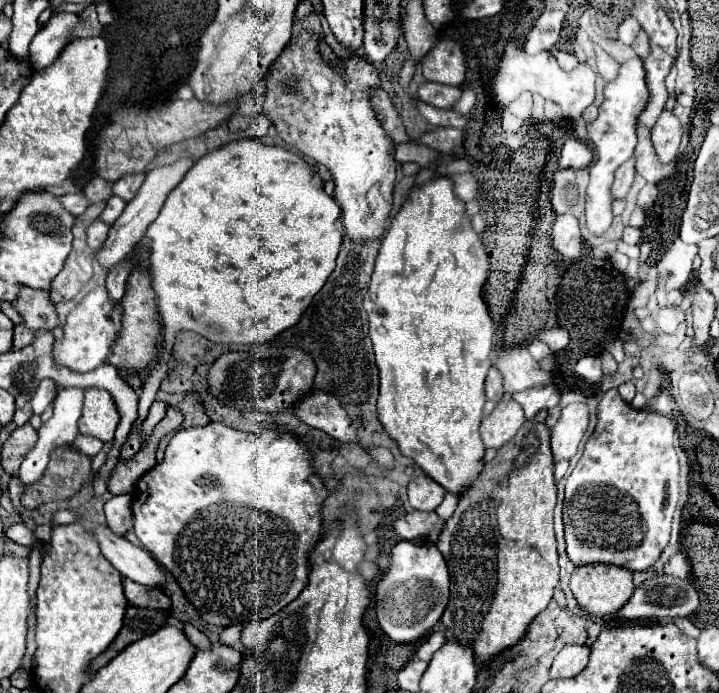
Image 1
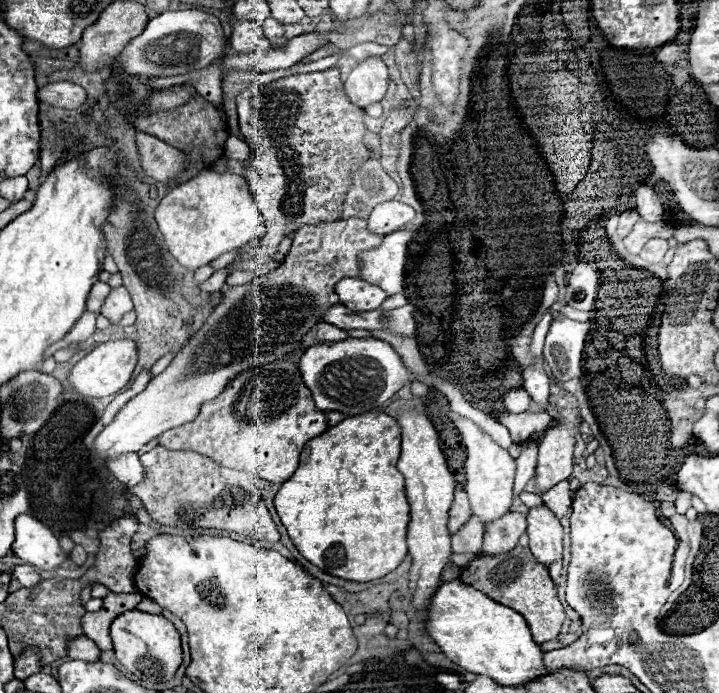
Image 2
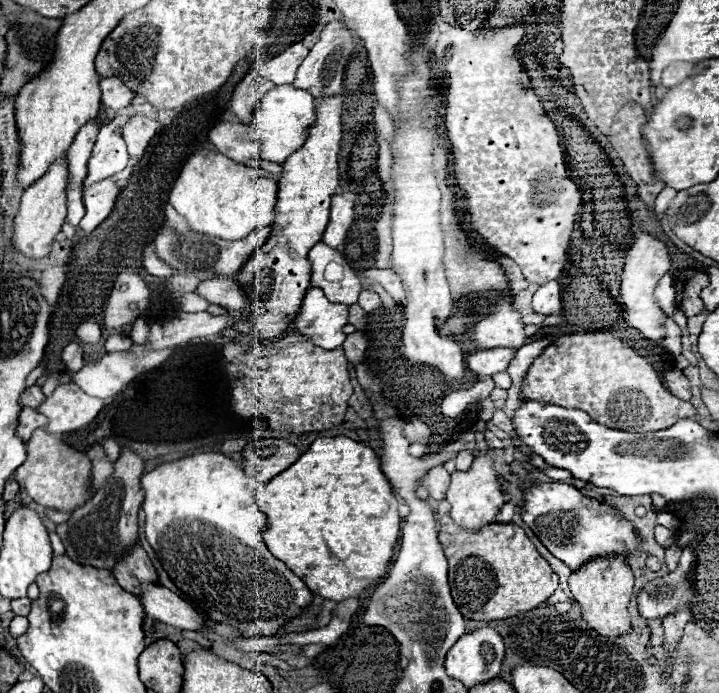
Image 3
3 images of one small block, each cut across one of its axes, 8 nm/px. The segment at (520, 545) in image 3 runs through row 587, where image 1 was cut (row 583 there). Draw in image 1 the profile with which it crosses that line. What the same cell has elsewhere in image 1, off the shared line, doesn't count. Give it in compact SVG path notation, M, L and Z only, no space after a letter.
M526 420L520 428L520 432L512 438L512 442L508 442L506 446L502 446L496 454L496 458L492 462L488 462L482 470L482 474L476 478L476 482L466 488L466 492L462 492L460 502L456 512L446 520L438 540L436 540L436 548L442 552L448 570L450 570L450 602L442 614L442 624L446 626L446 630L450 634L454 634L454 638L458 638L460 646L470 646L474 650L474 658L478 662L478 668L486 668L486 662L494 662L496 656L500 656L506 648L516 646L524 636L526 630L530 626L530 622L542 612L546 610L546 606L550 604L552 596L554 596L554 588L558 584L558 552L556 552L556 538L554 538L554 528L552 528L552 510L556 504L556 482L554 482L554 464L552 464L552 452L550 452L550 430L546 428L546 424L536 424L532 420Z

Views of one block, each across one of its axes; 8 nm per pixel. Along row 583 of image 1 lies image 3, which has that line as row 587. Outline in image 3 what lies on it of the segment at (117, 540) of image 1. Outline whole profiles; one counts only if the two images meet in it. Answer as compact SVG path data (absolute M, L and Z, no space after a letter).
M138 584L138 598L146 616L180 630L200 630L206 626L202 614L198 614L180 596L160 584Z

